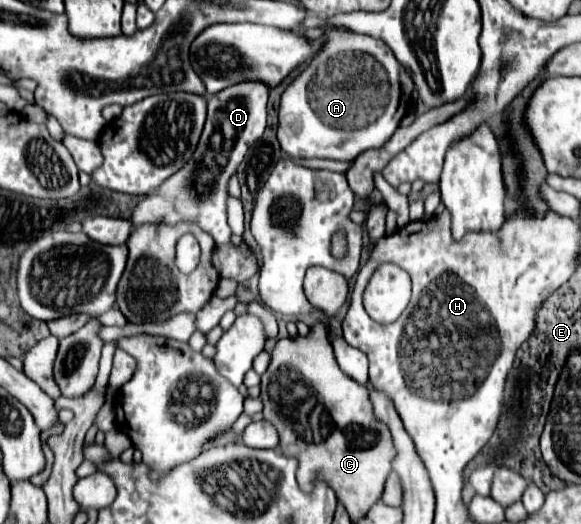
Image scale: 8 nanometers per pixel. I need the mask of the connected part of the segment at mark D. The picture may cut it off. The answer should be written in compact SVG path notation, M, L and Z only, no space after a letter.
M235 83L235 87L227 87L215 95L207 97L207 123L201 135L201 141L197 145L195 157L175 175L171 175L153 195L147 195L133 211L133 225L141 223L177 223L177 221L195 221L203 231L211 233L217 245L229 243L231 239L231 227L227 225L227 181L229 177L237 171L239 163L243 161L247 149L251 143L255 143L263 131L265 131L265 121L267 121L267 97L269 97L269 87L265 83Z

